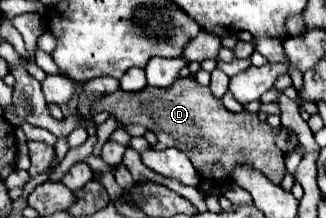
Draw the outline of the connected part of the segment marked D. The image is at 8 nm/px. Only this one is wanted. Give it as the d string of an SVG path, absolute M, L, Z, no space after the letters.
M179 78L175 84L167 88L145 86L141 92L123 92L117 90L113 94L101 96L91 104L91 112L107 112L121 126L143 124L151 132L157 134L159 144L155 150L177 148L185 152L199 172L201 178L211 180L211 164L219 160L227 172L237 164L251 164L257 170L265 172L265 176L273 184L281 184L285 172L283 152L275 146L275 136L279 130L271 128L267 122L259 122L257 114L239 112L233 114L223 108L221 100L213 98L207 86L197 84L195 78Z

